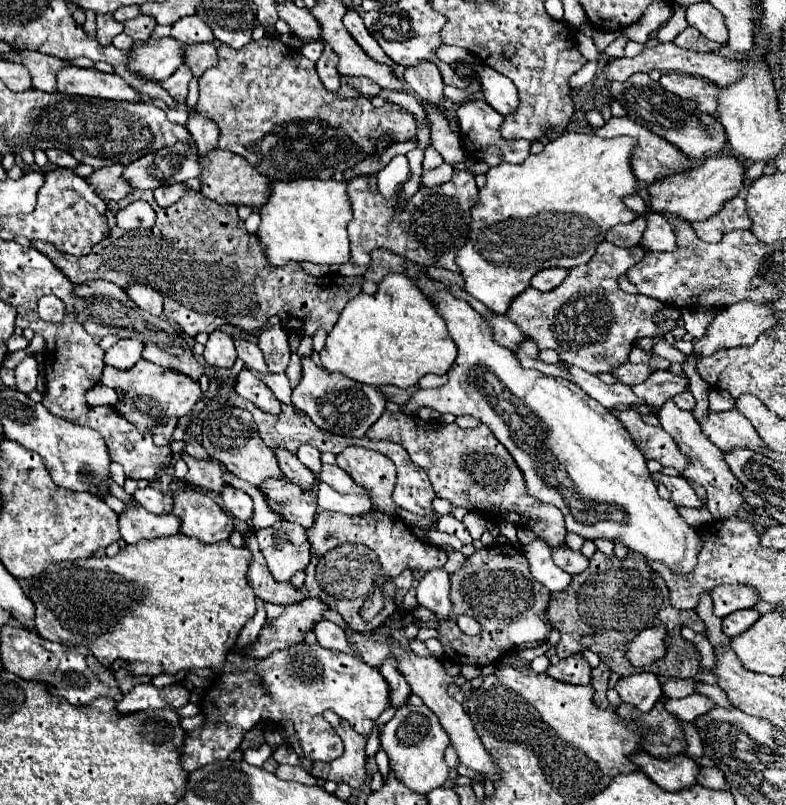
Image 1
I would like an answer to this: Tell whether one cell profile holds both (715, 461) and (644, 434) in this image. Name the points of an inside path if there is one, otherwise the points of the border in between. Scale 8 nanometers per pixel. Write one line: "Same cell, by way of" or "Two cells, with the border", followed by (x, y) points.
Two cells, with the border (660, 425), (677, 442), (681, 452), (690, 458), (690, 464), (684, 473), (684, 477)

